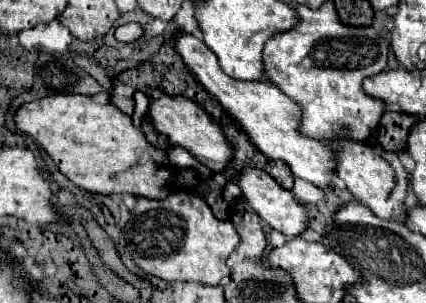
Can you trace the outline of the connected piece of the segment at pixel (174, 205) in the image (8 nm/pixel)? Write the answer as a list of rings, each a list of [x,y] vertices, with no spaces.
[[[176,192],[162,200],[138,198],[126,230],[126,244],[134,262],[162,280],[220,284],[228,276],[226,260],[240,236],[230,220],[218,220],[210,206],[196,194]]]

